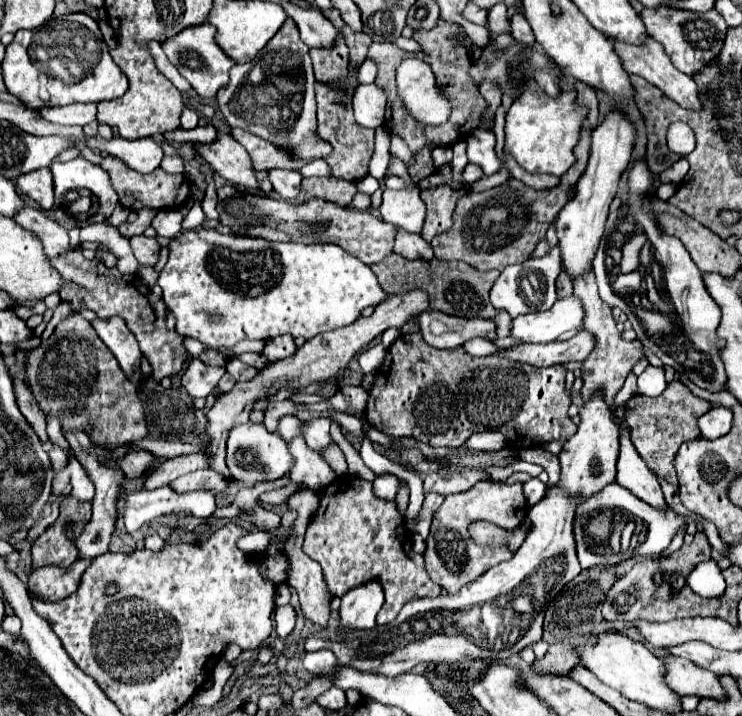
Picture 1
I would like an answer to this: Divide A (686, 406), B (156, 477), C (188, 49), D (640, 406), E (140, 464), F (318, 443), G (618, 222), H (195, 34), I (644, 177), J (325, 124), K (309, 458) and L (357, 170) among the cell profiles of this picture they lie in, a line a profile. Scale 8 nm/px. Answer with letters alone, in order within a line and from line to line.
A D
B
C H
E
F
G I
J L
K

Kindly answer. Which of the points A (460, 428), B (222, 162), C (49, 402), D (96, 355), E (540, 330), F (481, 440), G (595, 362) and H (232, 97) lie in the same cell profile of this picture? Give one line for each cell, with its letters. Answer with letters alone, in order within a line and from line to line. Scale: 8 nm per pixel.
A
B
C D
E
F
G
H

